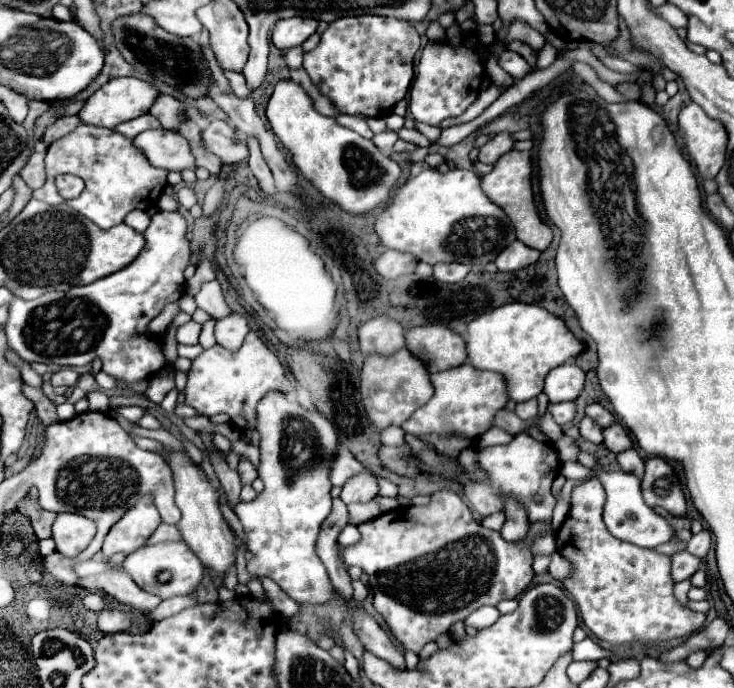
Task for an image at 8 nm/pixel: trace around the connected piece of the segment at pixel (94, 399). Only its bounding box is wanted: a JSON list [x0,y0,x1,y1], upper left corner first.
[87,392,109,412]

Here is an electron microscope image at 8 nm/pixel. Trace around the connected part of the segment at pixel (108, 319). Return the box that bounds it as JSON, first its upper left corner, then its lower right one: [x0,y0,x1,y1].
[5,210,189,382]

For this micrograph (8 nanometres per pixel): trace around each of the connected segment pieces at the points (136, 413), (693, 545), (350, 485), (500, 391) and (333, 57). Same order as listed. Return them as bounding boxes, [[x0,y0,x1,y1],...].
[[117,406,145,422],[687,530,711,558],[341,470,377,504],[401,364,505,442],[303,14,419,118]]

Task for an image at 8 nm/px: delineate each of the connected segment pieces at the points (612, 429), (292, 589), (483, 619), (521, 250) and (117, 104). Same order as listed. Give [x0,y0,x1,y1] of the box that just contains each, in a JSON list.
[[603,424,633,454],[235,390,405,670],[471,606,499,626],[495,240,539,272],[77,78,159,130]]

